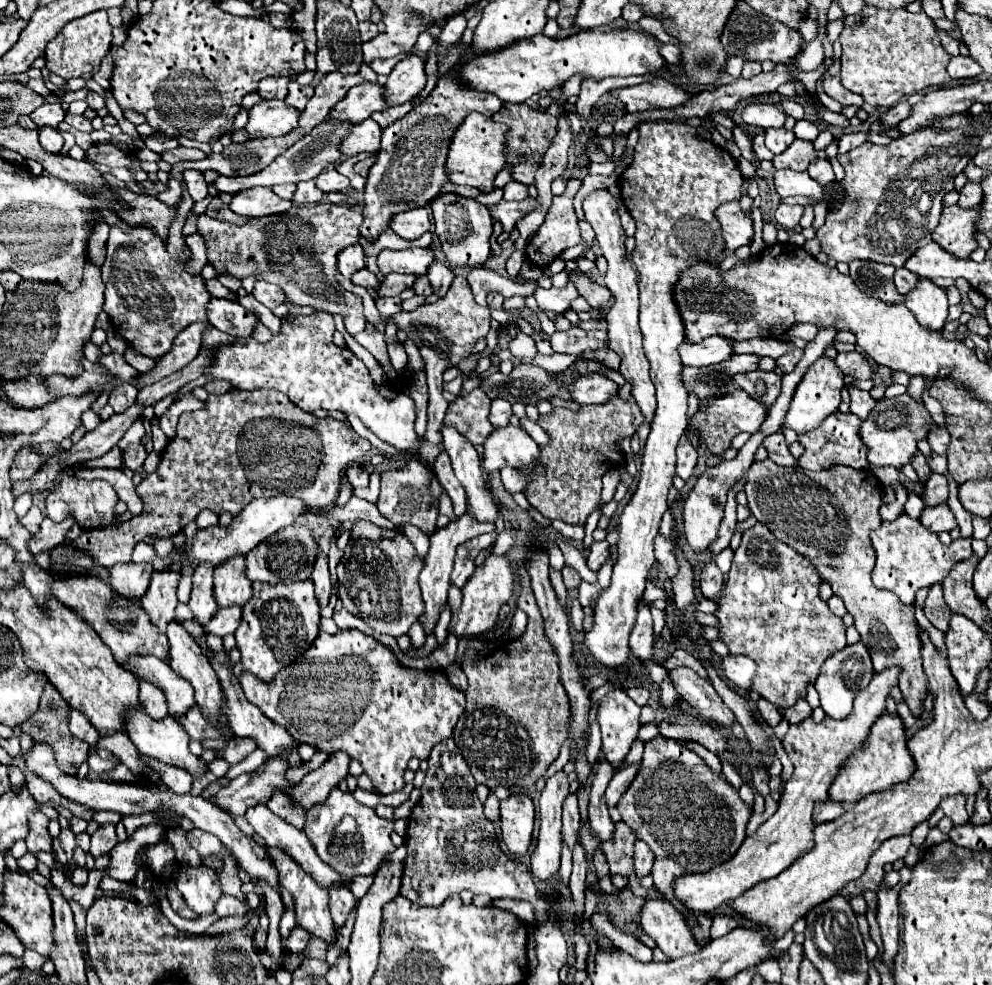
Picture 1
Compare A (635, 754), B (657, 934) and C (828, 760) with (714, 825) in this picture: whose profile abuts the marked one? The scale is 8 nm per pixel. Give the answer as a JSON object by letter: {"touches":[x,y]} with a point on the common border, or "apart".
{"A":{"touches":[642,752]},"B":{"touches":[688,927]},"C":{"touches":[700,871]}}

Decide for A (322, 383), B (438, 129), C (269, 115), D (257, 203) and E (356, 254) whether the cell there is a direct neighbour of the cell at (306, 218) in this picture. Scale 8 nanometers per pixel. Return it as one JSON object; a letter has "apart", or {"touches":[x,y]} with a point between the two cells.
{"A":{"touches":[324,311]},"B":{"touches":[360,224]},"C":"apart","D":{"touches":[271,214]},"E":{"touches":[347,246]}}

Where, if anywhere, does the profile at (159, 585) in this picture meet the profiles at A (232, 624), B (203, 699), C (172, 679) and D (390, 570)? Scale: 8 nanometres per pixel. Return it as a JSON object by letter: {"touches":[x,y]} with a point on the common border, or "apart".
{"A":"apart","B":{"touches":[168,625]},"C":"apart","D":"apart"}

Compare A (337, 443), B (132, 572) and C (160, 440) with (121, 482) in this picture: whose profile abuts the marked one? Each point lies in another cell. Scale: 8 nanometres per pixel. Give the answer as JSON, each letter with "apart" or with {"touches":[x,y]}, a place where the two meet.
{"A":{"touches":[141,500]},"B":"apart","C":"apart"}

